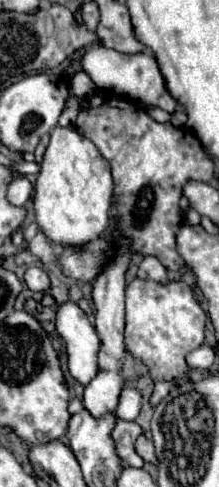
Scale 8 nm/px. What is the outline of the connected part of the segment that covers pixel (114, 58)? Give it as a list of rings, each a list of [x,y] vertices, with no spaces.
[[[89,47],[81,57],[81,67],[101,91],[127,95],[127,97],[135,99],[139,105],[153,105],[153,107],[165,109],[169,113],[173,113],[177,107],[177,101],[167,91],[167,85],[159,71],[155,55],[151,55],[151,53],[125,55],[125,53],[107,49],[107,47]]]

